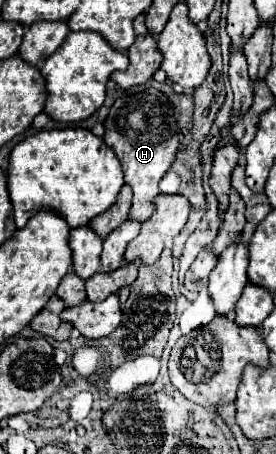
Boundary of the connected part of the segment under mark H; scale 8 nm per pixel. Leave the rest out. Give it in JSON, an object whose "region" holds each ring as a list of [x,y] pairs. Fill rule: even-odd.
{"region":[[[145,89],[135,95],[119,97],[105,119],[103,141],[113,149],[121,161],[125,183],[133,189],[133,205],[129,211],[131,221],[143,223],[153,213],[153,199],[159,195],[159,181],[175,161],[179,147],[179,113],[171,107],[167,97],[157,89]]]}

